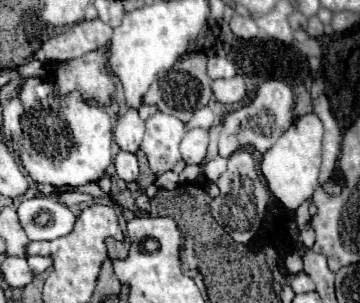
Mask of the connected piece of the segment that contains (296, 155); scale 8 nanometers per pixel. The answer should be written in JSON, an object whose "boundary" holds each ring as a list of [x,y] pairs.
{"boundary":[[[304,114],[280,136],[280,140],[264,152],[260,160],[260,172],[266,178],[270,192],[288,208],[296,210],[306,198],[310,198],[318,186],[318,172],[322,162],[322,136],[324,128],[316,114]]]}

